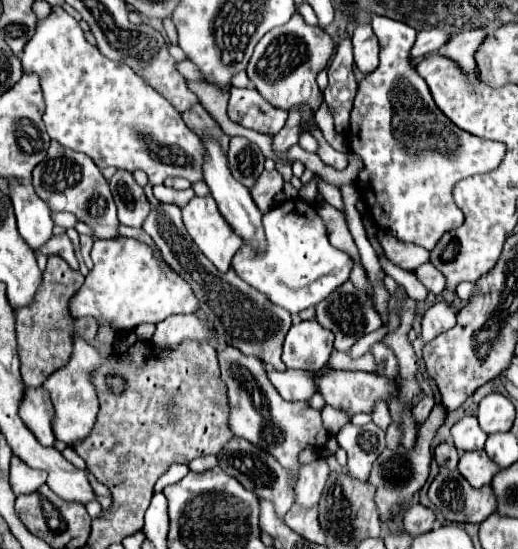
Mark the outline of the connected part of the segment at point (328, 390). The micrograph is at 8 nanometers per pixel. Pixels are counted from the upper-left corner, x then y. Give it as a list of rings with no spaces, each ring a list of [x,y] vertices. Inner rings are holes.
[[[332,371],[316,379],[316,387],[324,401],[352,415],[370,413],[376,399],[386,399],[394,387],[374,373],[366,371]]]

